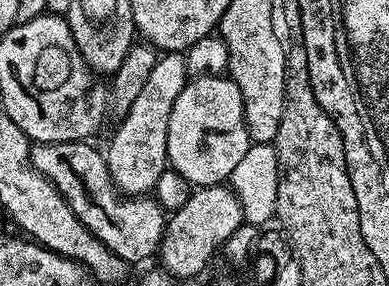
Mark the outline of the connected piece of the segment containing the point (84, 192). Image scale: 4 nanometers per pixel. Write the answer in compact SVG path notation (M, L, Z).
M89 141L80 143L33 143L29 156L39 173L47 177L59 189L59 193L71 205L75 217L107 249L111 249L123 261L137 265L144 259L158 254L165 232L167 213L152 197L125 197L119 194L109 172L104 154L93 148Z

